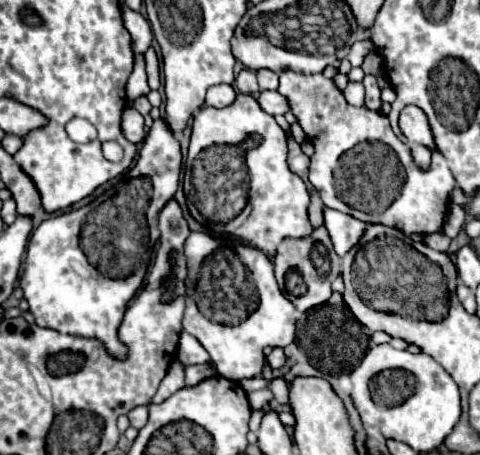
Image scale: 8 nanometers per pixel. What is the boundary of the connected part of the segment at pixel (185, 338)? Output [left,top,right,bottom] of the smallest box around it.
[177,331,211,366]

